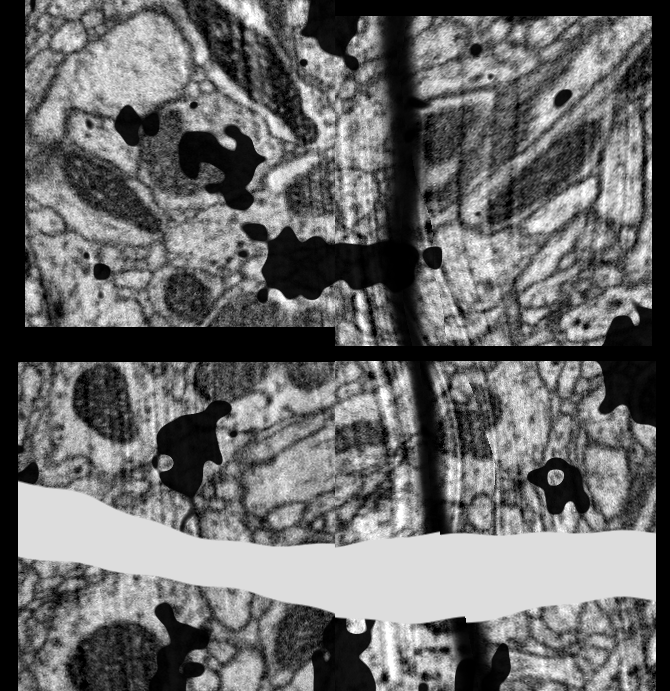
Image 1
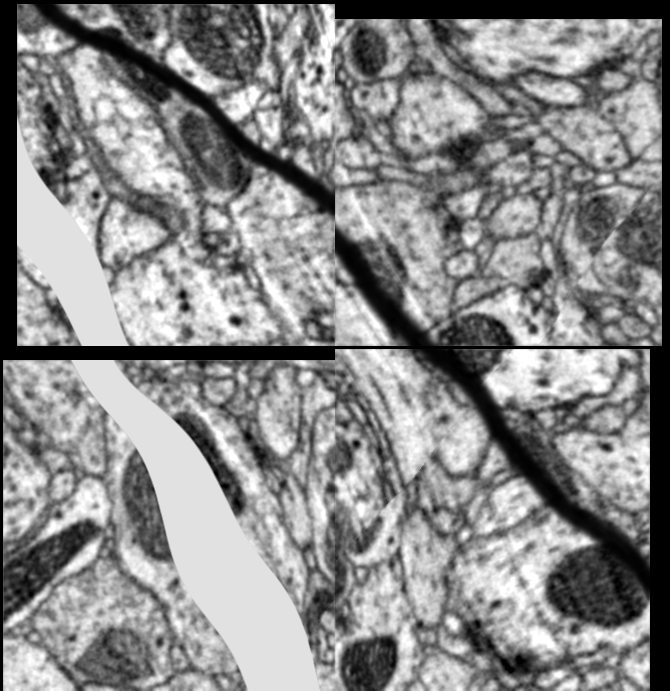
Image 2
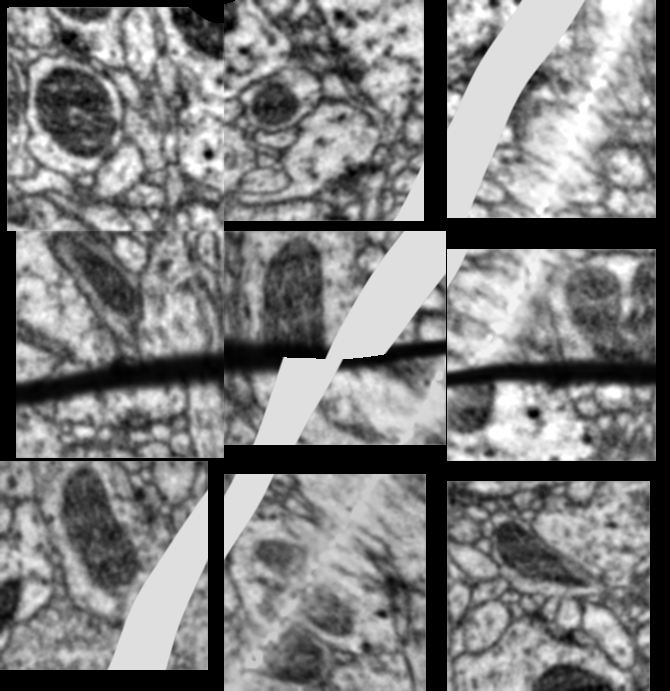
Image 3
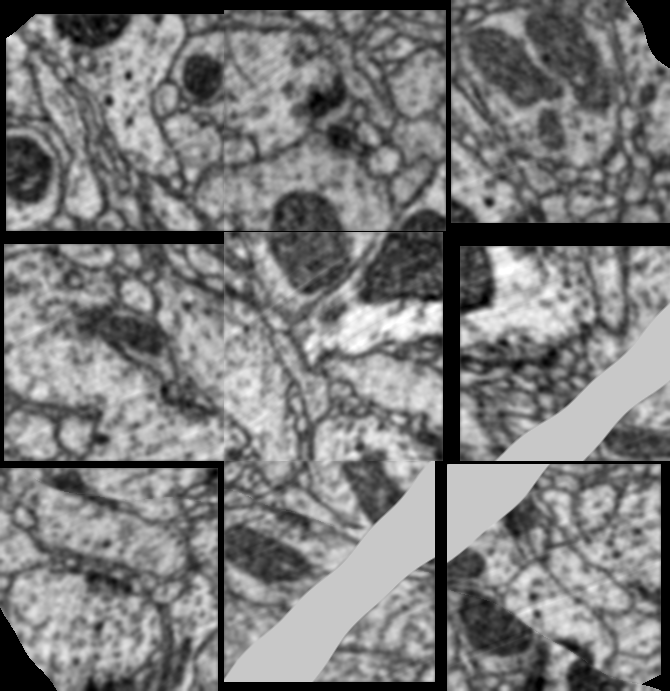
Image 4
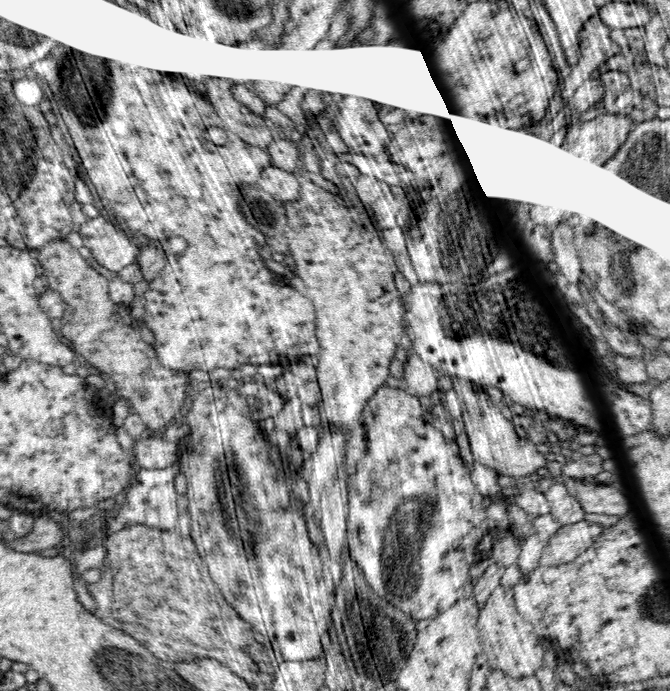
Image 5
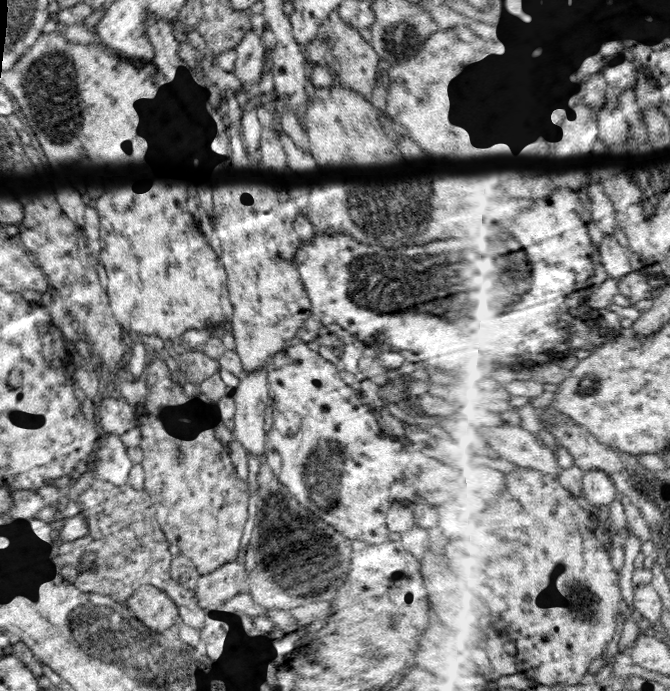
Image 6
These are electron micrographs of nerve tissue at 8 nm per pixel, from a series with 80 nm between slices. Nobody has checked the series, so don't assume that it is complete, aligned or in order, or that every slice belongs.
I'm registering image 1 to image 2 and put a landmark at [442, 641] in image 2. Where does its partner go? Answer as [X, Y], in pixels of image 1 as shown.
[119, 493]

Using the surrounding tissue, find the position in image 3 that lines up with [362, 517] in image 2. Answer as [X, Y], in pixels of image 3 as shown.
[349, 588]

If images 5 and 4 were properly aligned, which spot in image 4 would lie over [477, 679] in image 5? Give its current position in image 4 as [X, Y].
[588, 622]

